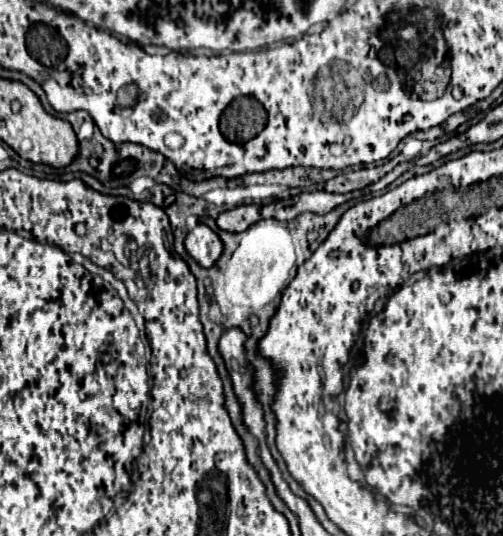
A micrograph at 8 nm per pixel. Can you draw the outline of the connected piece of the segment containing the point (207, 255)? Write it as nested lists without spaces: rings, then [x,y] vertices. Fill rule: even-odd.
[[[200,223],[188,233],[184,245],[186,245],[186,251],[192,255],[192,259],[204,269],[212,267],[222,253],[220,237],[210,227]]]

